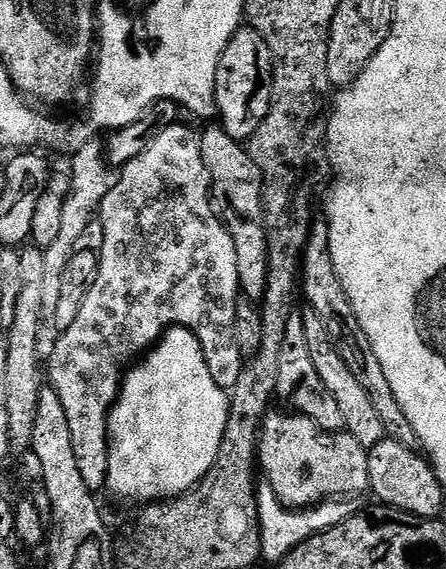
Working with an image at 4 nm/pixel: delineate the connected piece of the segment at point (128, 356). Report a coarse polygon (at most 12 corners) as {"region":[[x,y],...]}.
{"region":[[164,128],[100,203],[96,284],[48,350],[84,484],[170,327],[244,365],[236,244],[199,131]]}

